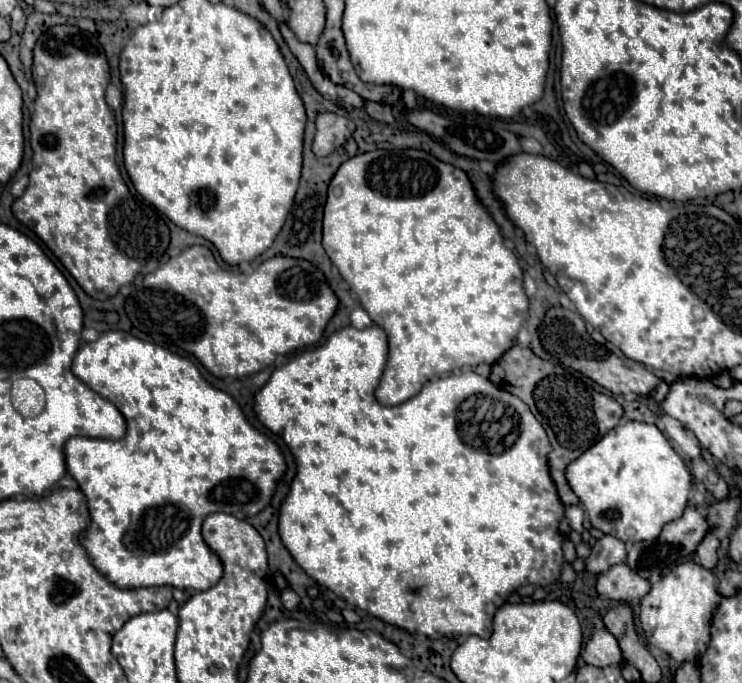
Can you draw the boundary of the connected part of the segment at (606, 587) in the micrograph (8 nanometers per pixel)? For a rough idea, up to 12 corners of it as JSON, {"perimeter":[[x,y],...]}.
{"perimeter":[[627,564],[597,580],[597,592],[611,600],[641,600],[649,580]]}

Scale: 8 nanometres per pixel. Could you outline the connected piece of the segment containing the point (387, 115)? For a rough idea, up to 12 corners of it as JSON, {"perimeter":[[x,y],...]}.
{"perimeter":[[365,102],[365,112],[383,124],[393,124],[387,104]]}

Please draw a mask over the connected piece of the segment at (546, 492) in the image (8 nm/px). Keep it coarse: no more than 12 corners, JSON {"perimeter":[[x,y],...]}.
{"perimeter":[[379,326],[277,368],[279,534],[321,586],[489,640],[561,576],[529,406],[375,398]]}

